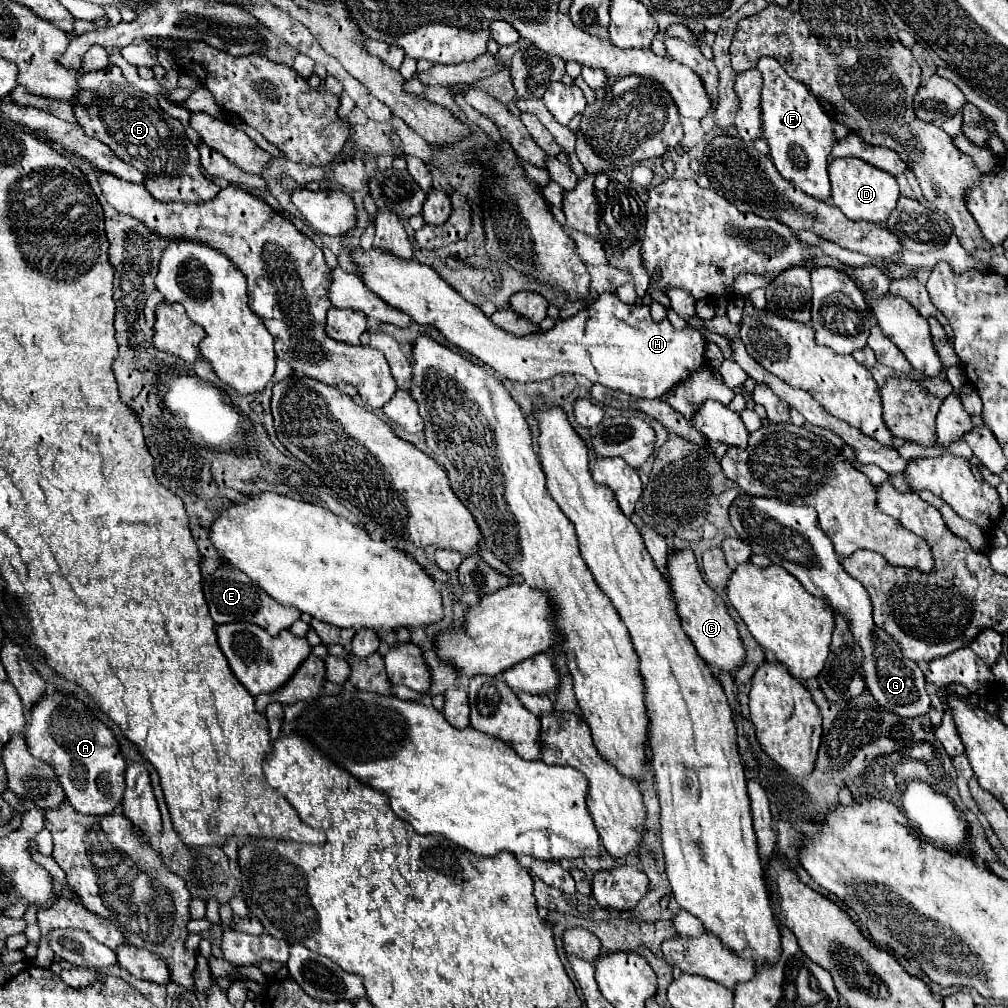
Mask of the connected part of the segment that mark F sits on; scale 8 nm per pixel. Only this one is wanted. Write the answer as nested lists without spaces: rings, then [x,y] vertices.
[[[763,56],[757,62],[757,70],[763,76],[761,90],[761,120],[763,120],[763,138],[769,144],[769,156],[777,172],[799,186],[805,194],[813,198],[829,198],[831,186],[827,176],[827,160],[831,146],[837,142],[833,132],[833,120],[825,114],[817,98],[801,84],[785,74],[775,58]]]

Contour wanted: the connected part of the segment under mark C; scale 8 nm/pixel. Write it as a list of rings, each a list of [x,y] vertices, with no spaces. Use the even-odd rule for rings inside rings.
[[[677,550],[669,558],[669,584],[677,600],[677,614],[681,618],[685,634],[695,644],[699,656],[707,662],[711,670],[733,672],[745,664],[745,648],[737,630],[735,620],[729,616],[729,610],[721,596],[711,590],[701,578],[699,566],[691,550]]]

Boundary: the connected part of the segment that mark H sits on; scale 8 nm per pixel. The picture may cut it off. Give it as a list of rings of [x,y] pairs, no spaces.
[[[355,250],[353,262],[359,266],[365,286],[389,306],[409,314],[421,326],[437,328],[453,346],[491,366],[511,382],[541,382],[557,374],[581,374],[605,388],[645,400],[663,400],[675,386],[705,366],[705,338],[699,330],[675,330],[665,318],[653,322],[647,306],[623,304],[615,294],[601,294],[593,306],[579,310],[567,320],[555,322],[547,332],[513,336],[497,328],[475,304],[467,302],[439,274],[419,264],[405,262],[383,250]]]

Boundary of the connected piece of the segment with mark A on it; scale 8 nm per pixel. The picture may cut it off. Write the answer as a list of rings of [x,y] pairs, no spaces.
[[[53,692],[53,694],[45,694],[37,704],[35,704],[35,708],[33,708],[33,712],[31,712],[31,724],[27,722],[27,730],[25,730],[25,738],[27,738],[27,744],[29,744],[29,752],[35,756],[35,758],[39,758],[39,760],[43,760],[43,762],[47,762],[53,770],[55,770],[55,774],[57,774],[57,778],[59,778],[59,782],[61,782],[61,786],[63,786],[63,790],[65,790],[65,794],[67,794],[67,800],[69,800],[69,804],[77,810],[77,812],[81,812],[81,814],[93,814],[93,816],[105,816],[105,814],[111,814],[119,804],[121,804],[121,798],[123,798],[123,790],[125,790],[125,768],[127,768],[127,764],[125,764],[125,760],[123,760],[123,756],[119,754],[119,746],[117,746],[117,740],[113,738],[113,734],[111,734],[111,730],[103,724],[103,722],[99,722],[91,712],[89,712],[89,708],[87,708],[87,704],[83,704],[83,702],[79,702],[79,700],[75,700],[73,696],[65,696],[65,694],[59,694],[59,692]]]

